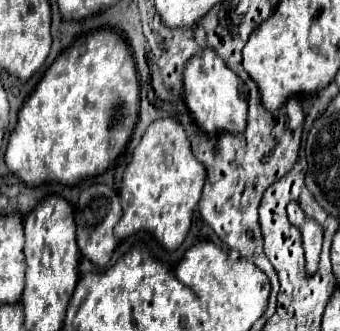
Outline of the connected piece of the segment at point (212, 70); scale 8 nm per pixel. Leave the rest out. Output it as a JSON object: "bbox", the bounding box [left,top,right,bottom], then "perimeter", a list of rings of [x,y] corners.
{"bbox":[182,48,248,134],"perimeter":[[[204,48],[194,54],[182,72],[184,82],[184,100],[194,118],[194,122],[204,132],[222,132],[228,130],[232,134],[244,132],[246,128],[246,112],[248,112],[248,90],[242,80],[224,64],[224,60],[212,48]]]}

